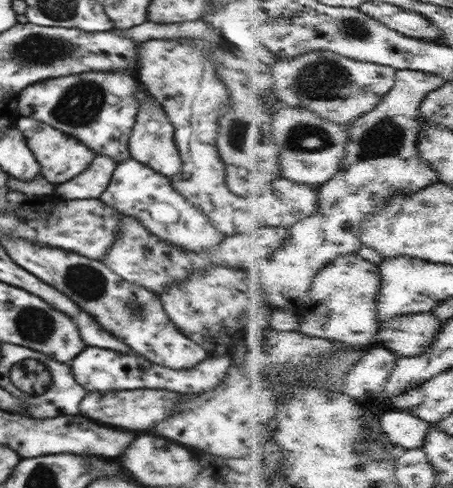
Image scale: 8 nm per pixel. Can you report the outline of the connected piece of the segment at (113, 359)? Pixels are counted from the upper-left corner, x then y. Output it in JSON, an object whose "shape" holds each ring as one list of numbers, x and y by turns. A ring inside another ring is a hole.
{"shape":[[86,347,74,361,72,361,72,373,78,385,82,385,88,391,120,391,120,389,150,390,158,389,177,392,178,394,198,394,204,391,212,391,214,387,222,385,222,382,230,375,229,367,232,364,230,356,207,357,194,368,187,370,170,369,161,365,148,363,144,357,116,353,112,349,96,349]]}

